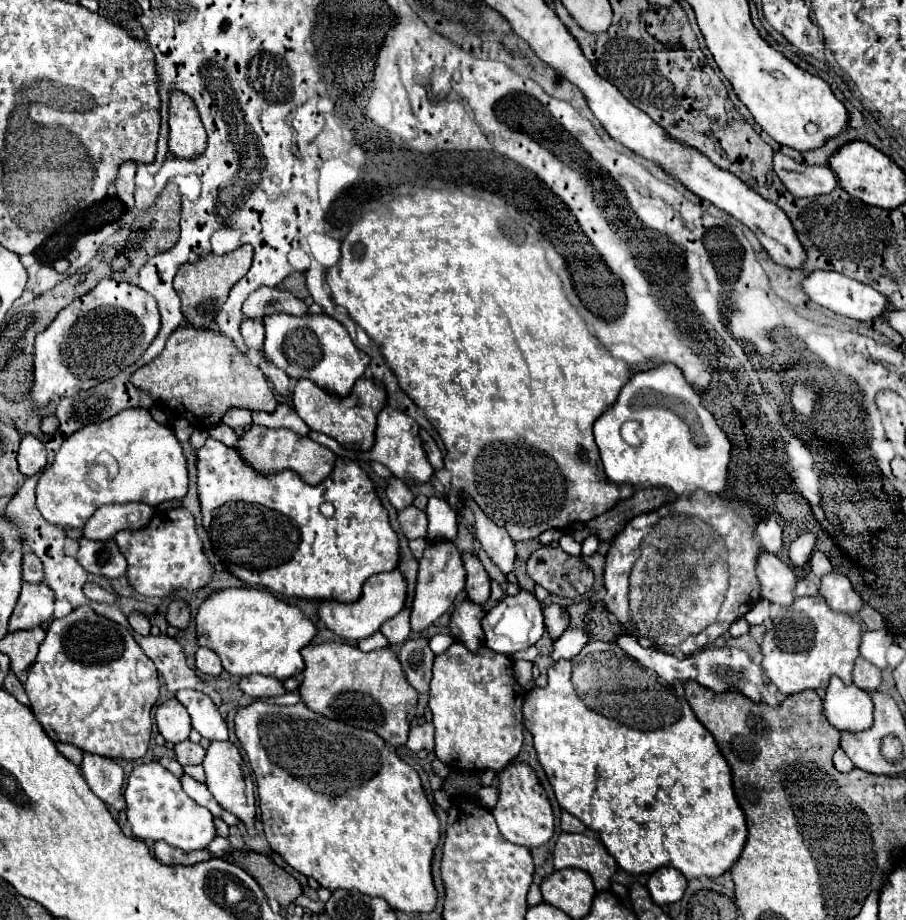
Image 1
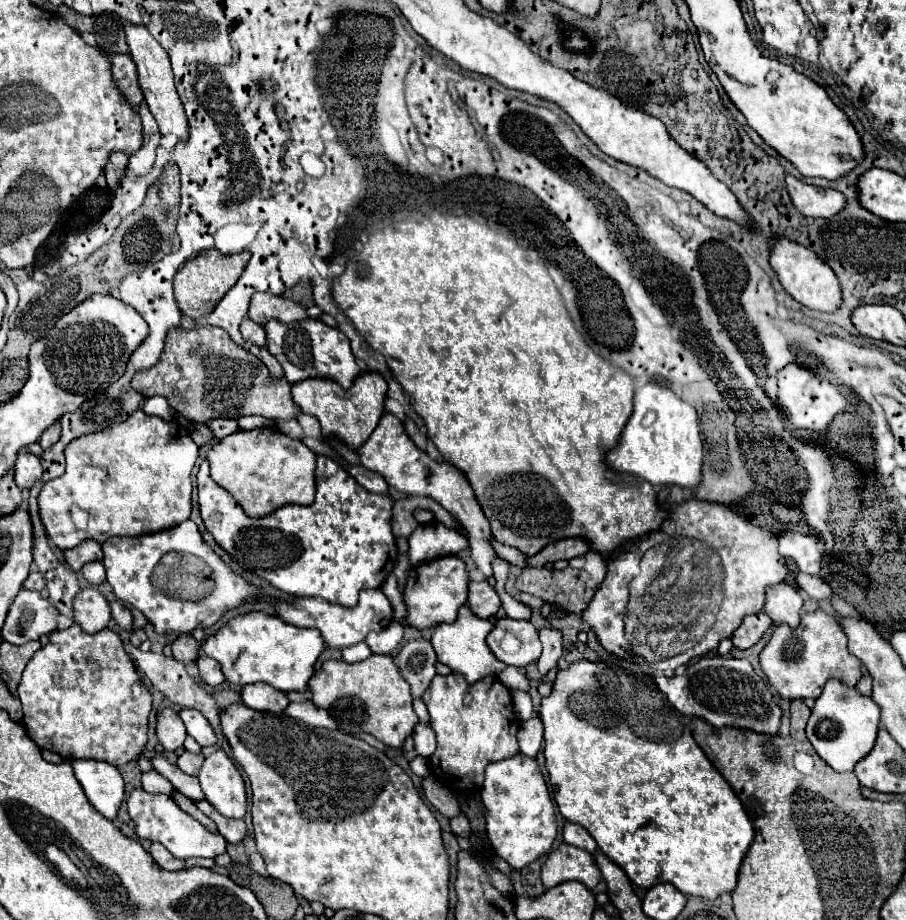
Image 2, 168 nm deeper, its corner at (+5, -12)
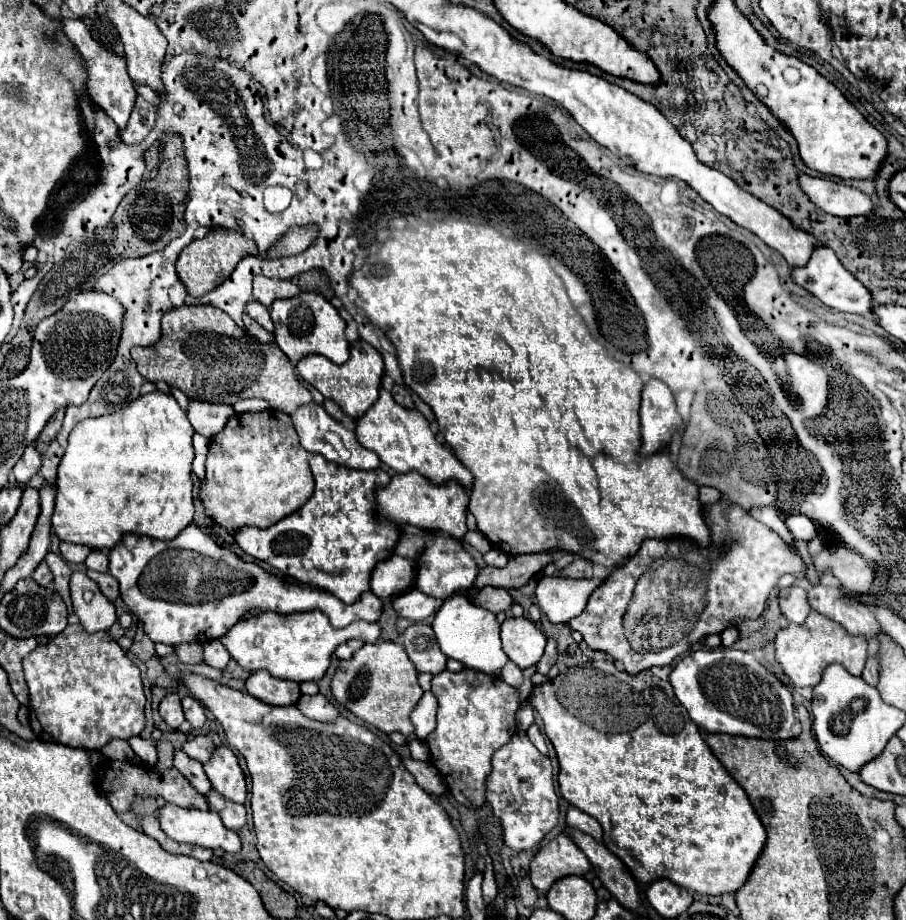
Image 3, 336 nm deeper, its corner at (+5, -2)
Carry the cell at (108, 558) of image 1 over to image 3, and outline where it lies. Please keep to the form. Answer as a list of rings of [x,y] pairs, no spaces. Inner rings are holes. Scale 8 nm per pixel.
[[[91,552],[85,560],[85,566],[87,570],[97,570],[97,572],[107,572],[107,566],[109,566],[109,558],[107,554],[101,554],[101,552]]]

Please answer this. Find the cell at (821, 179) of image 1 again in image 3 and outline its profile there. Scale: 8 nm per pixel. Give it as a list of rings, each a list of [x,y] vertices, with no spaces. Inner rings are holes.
[[[799,174],[799,186],[817,208],[833,216],[861,216],[873,210],[867,194],[833,180]]]

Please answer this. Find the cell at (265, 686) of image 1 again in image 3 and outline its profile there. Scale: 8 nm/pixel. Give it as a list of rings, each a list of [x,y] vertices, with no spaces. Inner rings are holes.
[[[267,670],[253,672],[247,678],[245,688],[251,696],[255,696],[257,700],[263,700],[265,704],[271,704],[271,706],[291,706],[301,696],[297,682],[273,678]]]

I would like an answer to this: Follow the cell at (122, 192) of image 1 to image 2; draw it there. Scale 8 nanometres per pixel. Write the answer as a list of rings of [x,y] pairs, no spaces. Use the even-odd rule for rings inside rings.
[[[111,152],[107,164],[105,164],[105,176],[107,176],[107,182],[111,188],[117,186],[119,182],[119,176],[123,176],[127,168],[127,154],[123,152]]]

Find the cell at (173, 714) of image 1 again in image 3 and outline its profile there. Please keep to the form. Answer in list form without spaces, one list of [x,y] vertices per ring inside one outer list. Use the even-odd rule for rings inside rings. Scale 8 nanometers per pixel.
[[[167,694],[159,704],[159,714],[167,722],[167,726],[177,730],[185,722],[185,716],[181,710],[181,696],[179,694]]]

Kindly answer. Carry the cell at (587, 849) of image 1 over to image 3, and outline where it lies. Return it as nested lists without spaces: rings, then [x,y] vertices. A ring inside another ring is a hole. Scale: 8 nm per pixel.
[[[559,834],[535,854],[529,878],[539,892],[547,892],[555,880],[569,874],[585,876],[589,870],[591,862],[581,848],[567,834]]]

